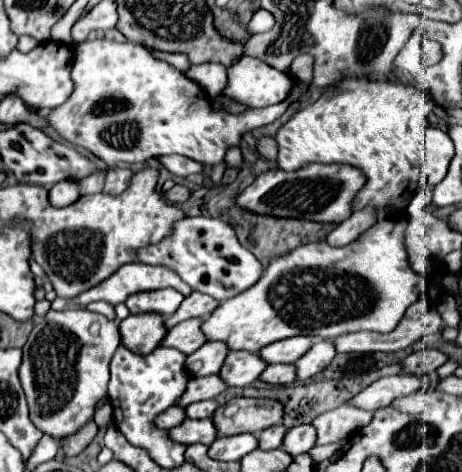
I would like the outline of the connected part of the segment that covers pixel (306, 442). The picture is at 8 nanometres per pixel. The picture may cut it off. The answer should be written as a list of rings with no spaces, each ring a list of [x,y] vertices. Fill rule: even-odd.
[[[302,424],[302,426],[294,426],[286,432],[282,448],[288,454],[298,456],[298,454],[308,452],[314,444],[316,444],[316,428],[312,424]]]

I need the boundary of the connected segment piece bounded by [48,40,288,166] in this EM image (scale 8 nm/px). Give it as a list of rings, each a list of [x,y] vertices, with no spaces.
[[[86,40],[76,46],[76,64],[72,66],[72,80],[76,90],[64,102],[64,106],[56,108],[48,120],[62,134],[64,140],[78,144],[90,150],[94,156],[102,158],[110,166],[116,162],[138,164],[148,158],[180,154],[192,160],[202,162],[204,166],[214,166],[224,160],[228,146],[238,146],[244,132],[266,126],[282,116],[288,108],[288,102],[280,102],[265,108],[250,108],[242,116],[232,116],[228,112],[214,112],[210,108],[208,94],[188,76],[178,72],[166,62],[152,58],[152,54],[134,42],[114,42],[114,40]]]

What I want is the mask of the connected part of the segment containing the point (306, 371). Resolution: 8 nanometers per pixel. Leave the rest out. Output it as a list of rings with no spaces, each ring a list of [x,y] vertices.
[[[318,340],[308,354],[304,354],[304,358],[300,358],[296,362],[296,370],[298,370],[298,380],[306,380],[312,378],[320,372],[324,372],[332,360],[336,356],[336,346],[330,340]]]

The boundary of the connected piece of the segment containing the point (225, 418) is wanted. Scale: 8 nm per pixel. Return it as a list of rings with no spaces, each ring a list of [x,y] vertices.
[[[232,398],[212,416],[220,436],[240,432],[260,434],[262,430],[282,422],[284,404],[272,398]]]

